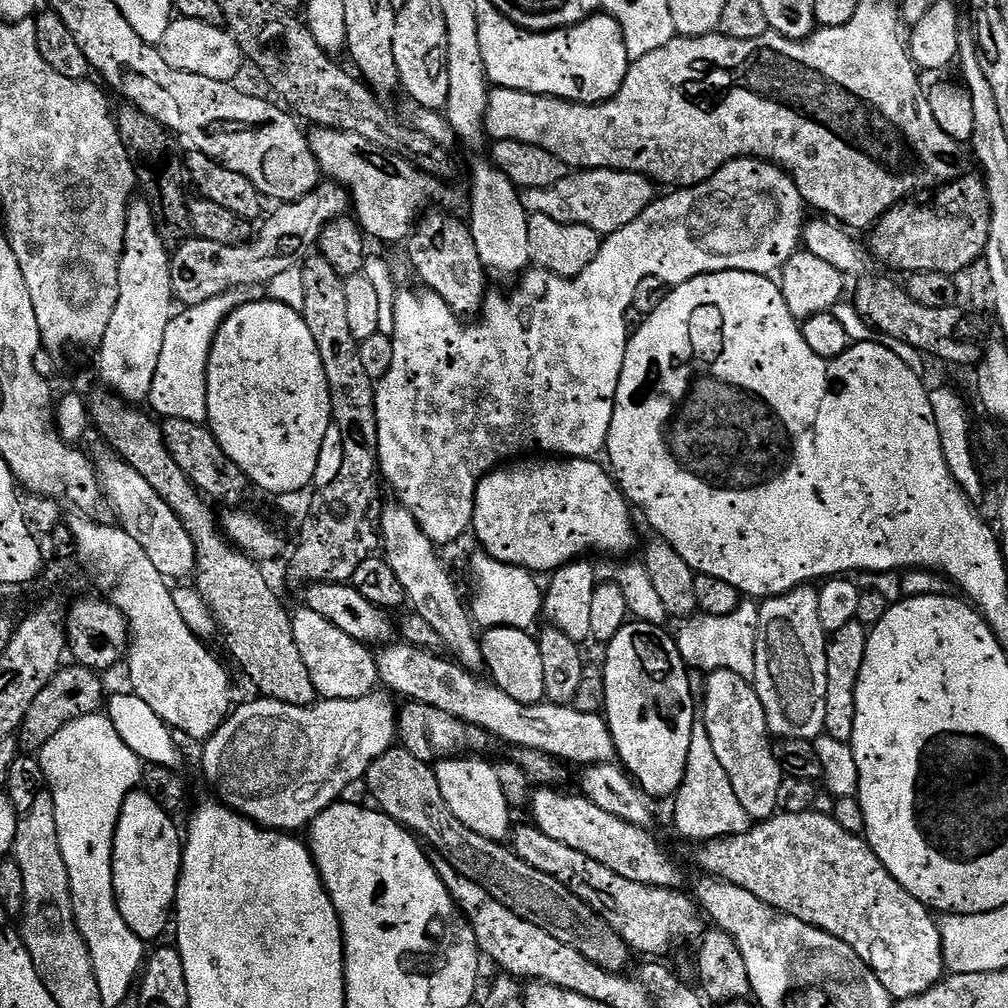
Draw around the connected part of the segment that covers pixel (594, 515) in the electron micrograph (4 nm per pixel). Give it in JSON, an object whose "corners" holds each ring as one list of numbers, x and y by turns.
{"corners":[[520,458,483,476,476,491,471,527,484,547,481,549,503,564,527,568,533,574,551,574,585,557,592,549,612,558,623,557,623,552,636,544,633,509,611,471,603,463,596,463,600,462,592,458]]}

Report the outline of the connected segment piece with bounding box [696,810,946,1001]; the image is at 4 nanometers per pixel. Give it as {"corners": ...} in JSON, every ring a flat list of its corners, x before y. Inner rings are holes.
{"corners":[[815,810,802,814,780,812,772,815,768,820,753,823,752,827,742,834,726,836,722,840,709,840,701,843,697,848,700,849,696,852,696,860,700,863,701,870,704,871,701,873,718,880,725,880,734,886,742,886,742,890,750,890,750,894,754,894,754,898,766,902,771,908,777,908,779,912,785,912,788,916,798,918,818,930,826,930,826,934,834,934,842,942,846,942,846,946,850,946,850,950,854,950,854,954,858,954,858,958,862,958,862,962,866,962,872,967,873,974,878,978,878,982,882,982,882,986,886,986,886,990,891,994,893,1001,914,998,918,994,930,990,938,981,944,979,946,969,944,967,944,955,942,954,942,940,940,931,936,926,937,919,933,916,933,913,921,900,911,896,893,878,890,870,886,870,886,866,882,866,878,854,874,854,874,850,869,846,863,835,856,835,844,830,835,821,833,815,824,815]]}

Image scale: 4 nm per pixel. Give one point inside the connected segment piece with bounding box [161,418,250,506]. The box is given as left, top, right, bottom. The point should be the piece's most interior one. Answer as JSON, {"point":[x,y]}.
{"point":[192,445]}

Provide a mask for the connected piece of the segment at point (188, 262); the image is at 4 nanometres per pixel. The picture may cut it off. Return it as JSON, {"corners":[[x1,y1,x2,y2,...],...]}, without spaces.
{"corners":[[322,182,310,194,291,202,281,203,272,212,257,240,249,244,223,244,199,238,188,238,171,253,172,294,177,305,198,306,210,298,218,298,231,288,251,289,252,284,266,286,282,270,297,267,319,245,320,236,332,221,337,221,350,208,348,189,335,182]]}

